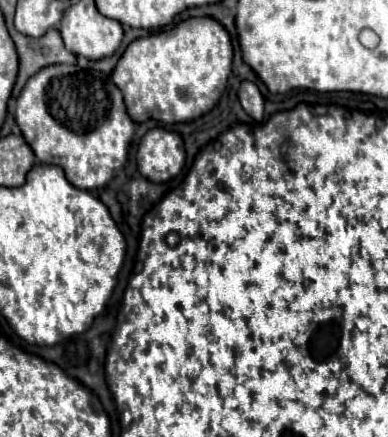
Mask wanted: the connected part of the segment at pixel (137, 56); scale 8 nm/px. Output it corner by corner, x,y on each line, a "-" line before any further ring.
211,16
187,18
171,30
133,40
121,54
111,78
119,86
135,122
189,122
209,112
221,98
231,74
233,44
227,30

